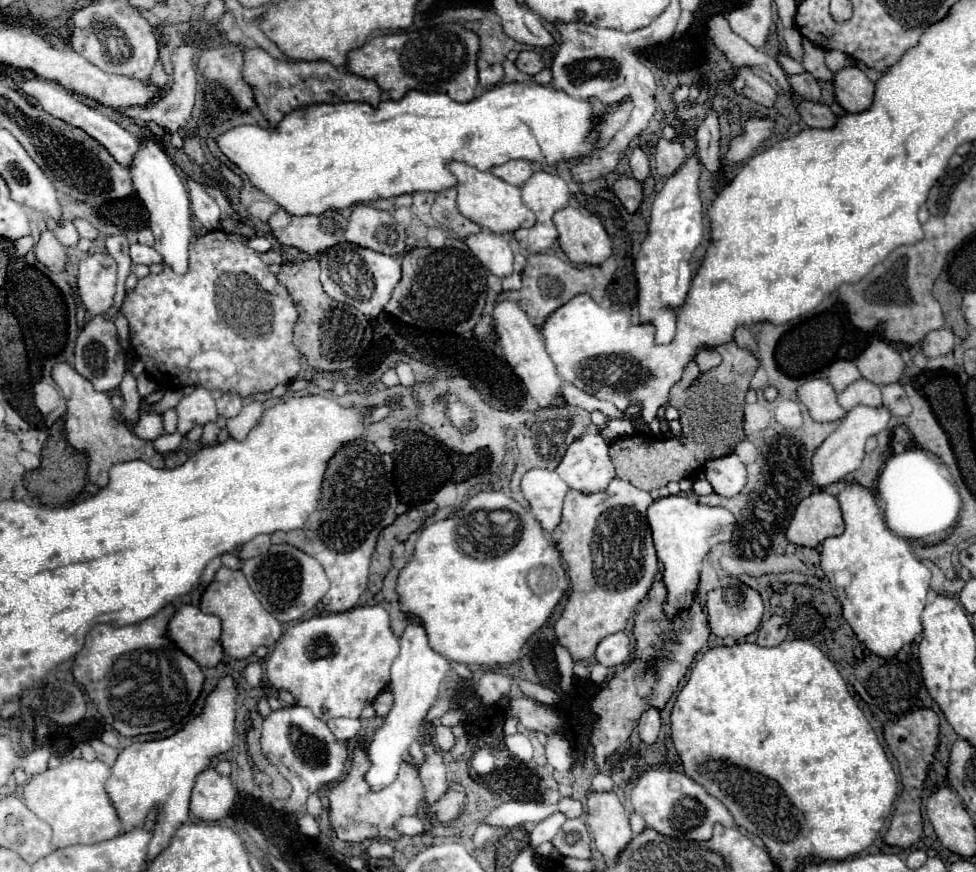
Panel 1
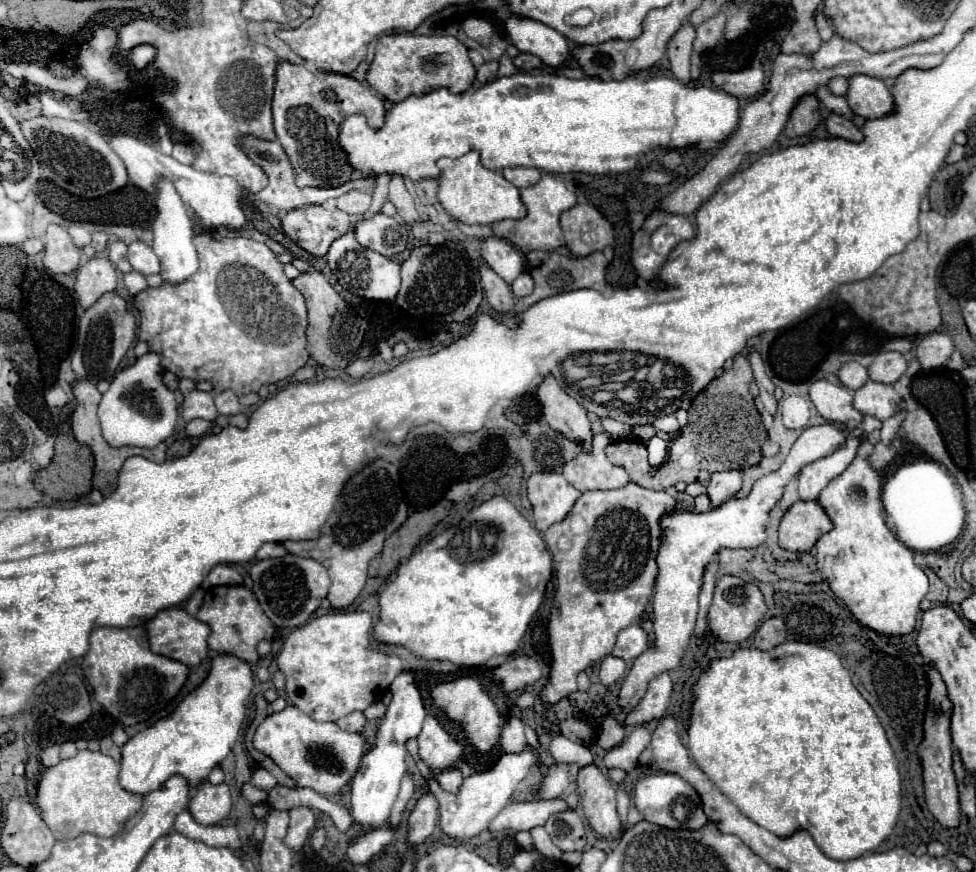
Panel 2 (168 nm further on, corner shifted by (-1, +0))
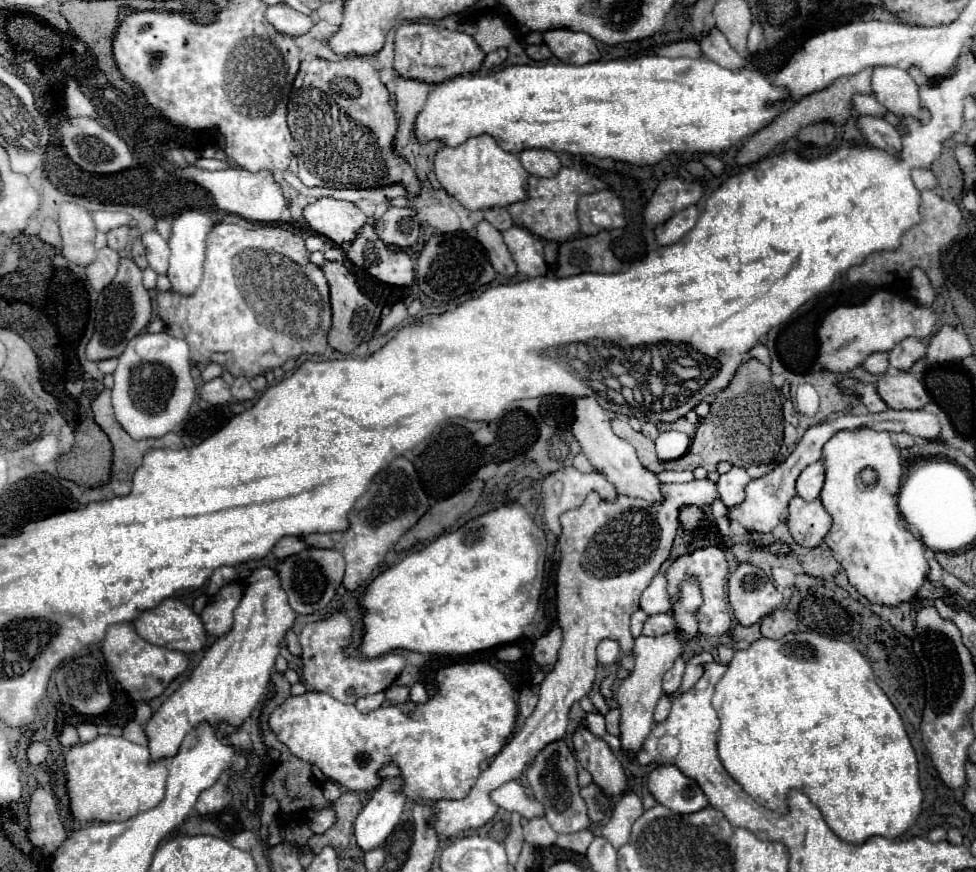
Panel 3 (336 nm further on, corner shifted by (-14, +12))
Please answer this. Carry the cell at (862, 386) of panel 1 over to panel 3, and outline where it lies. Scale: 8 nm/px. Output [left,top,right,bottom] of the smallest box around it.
[877,372,929,410]

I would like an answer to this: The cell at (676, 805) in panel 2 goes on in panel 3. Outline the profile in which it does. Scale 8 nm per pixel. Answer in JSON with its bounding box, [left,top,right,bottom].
[647,764,709,814]

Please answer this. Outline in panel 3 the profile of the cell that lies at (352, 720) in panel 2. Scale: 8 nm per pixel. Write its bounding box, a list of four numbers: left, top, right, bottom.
[355,692,385,712]

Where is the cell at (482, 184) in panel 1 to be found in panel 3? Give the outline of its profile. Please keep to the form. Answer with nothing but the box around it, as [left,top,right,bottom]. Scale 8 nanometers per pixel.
[435,136,527,210]

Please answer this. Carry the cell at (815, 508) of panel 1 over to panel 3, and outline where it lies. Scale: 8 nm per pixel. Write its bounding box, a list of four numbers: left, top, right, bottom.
[787,496,831,546]

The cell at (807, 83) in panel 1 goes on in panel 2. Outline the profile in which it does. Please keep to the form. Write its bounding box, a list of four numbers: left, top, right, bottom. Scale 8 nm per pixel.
[784,94,820,138]

